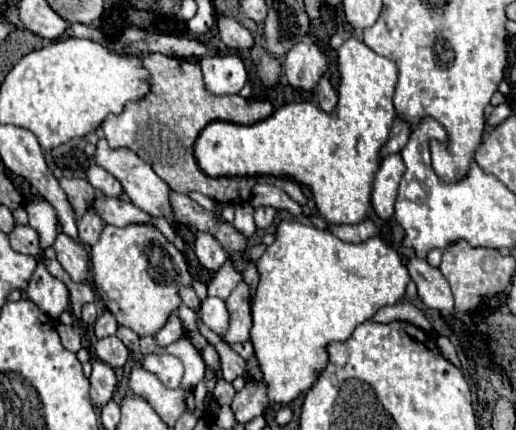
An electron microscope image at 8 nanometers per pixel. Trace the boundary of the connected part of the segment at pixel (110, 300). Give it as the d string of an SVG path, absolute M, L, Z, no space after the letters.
M107 224L89 258L99 298L121 326L131 328L139 336L157 334L165 326L169 314L181 306L177 298L181 286L193 286L197 292L207 288L189 276L183 254L153 224L127 224L125 228Z

